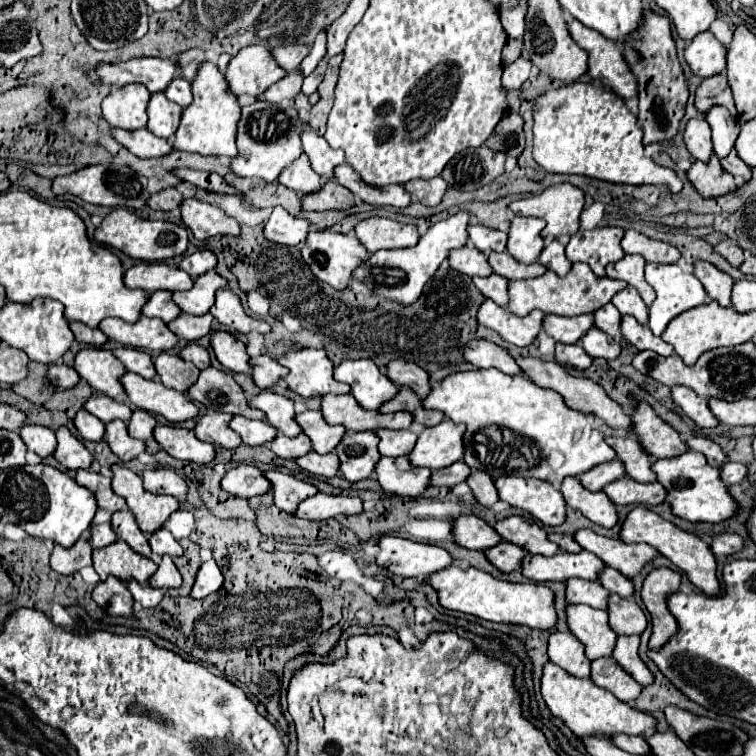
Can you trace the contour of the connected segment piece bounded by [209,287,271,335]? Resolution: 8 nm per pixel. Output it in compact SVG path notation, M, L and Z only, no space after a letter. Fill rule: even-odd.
M217 289L217 301L209 311L219 323L223 323L227 329L231 331L239 331L239 333L251 333L251 331L259 331L259 333L269 333L271 327L265 321L253 319L243 311L243 305L239 301L239 297L231 291L231 289Z

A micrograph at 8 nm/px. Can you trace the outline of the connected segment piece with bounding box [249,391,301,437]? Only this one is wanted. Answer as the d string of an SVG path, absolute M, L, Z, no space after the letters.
M261 391L249 401L249 407L263 411L265 421L271 423L283 435L297 437L301 433L301 427L295 421L295 411L293 411L291 399L277 395L273 391Z

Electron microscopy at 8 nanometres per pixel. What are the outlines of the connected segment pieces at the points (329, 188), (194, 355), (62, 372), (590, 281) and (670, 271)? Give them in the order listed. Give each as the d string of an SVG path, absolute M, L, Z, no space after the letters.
M329 181L321 187L321 191L305 195L301 199L305 211L345 211L357 203L355 195L343 185Z
M197 343L185 345L185 347L179 351L179 357L185 359L185 361L195 363L199 369L207 369L207 367L209 367L209 353L207 353L203 347L199 347Z
M49 365L47 369L47 381L57 389L71 389L77 385L79 375L69 365Z
M575 263L571 271L561 279L557 273L547 271L541 277L535 279L523 279L523 281L511 281L509 283L509 311L515 315L529 315L533 309L541 309L545 313L555 313L555 315L565 315L565 317L575 317L583 313L593 313L607 305L613 295L621 289L625 289L625 281L615 281L615 279L597 279L595 273L589 269L585 263Z
M647 263L645 267L645 279L647 283L655 289L657 293L657 299L653 301L653 305L649 307L649 327L655 335L661 335L665 331L665 327L669 325L669 321L673 317L677 317L679 313L687 311L687 309L693 309L693 307L699 307L699 305L705 305L709 299L707 299L707 293L701 285L701 281L691 275L691 273L685 273L679 265L657 265L657 263Z

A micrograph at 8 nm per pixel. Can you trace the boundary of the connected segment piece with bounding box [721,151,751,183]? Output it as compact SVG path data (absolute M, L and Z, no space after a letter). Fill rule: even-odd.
M731 151L729 157L721 159L721 167L723 167L727 173L731 173L733 177L741 177L745 183L751 179L751 169L739 159L739 155L737 155L735 151Z

